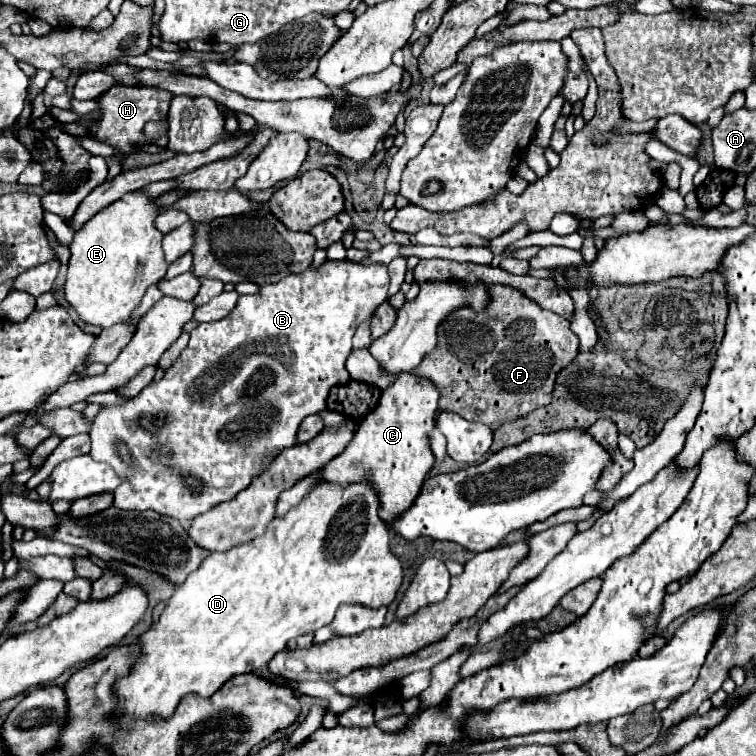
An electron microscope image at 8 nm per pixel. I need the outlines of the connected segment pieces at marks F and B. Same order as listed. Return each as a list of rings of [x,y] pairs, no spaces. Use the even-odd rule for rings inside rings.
[[[491,285],[487,287],[487,293],[491,291],[491,305],[489,309],[483,309],[483,313],[475,313],[475,309],[471,307],[463,307],[455,313],[449,313],[441,323],[439,323],[439,329],[437,329],[437,335],[439,335],[439,341],[437,341],[437,347],[435,351],[427,353],[427,357],[423,357],[423,361],[411,371],[419,381],[421,379],[427,379],[431,381],[437,389],[439,389],[439,413],[441,411],[451,411],[451,413],[457,413],[461,415],[463,419],[467,421],[475,421],[475,423],[485,423],[489,427],[497,427],[505,421],[513,421],[513,419],[519,419],[519,417],[525,417],[527,413],[539,409],[539,407],[545,407],[551,403],[553,399],[553,389],[555,389],[555,379],[557,379],[557,373],[567,367],[579,353],[579,339],[577,335],[571,331],[569,327],[569,321],[553,311],[545,311],[541,309],[535,301],[527,299],[519,289],[513,289],[513,287],[507,287],[507,285]]]
[[[345,259],[345,261],[325,261],[319,269],[311,269],[311,267],[309,267],[309,269],[303,271],[303,273],[287,275],[287,277],[285,277],[283,281],[279,281],[279,283],[263,285],[261,291],[259,291],[257,295],[241,295],[237,307],[235,307],[227,317],[223,317],[223,319],[219,319],[219,321],[213,321],[213,323],[201,323],[197,329],[193,329],[193,331],[191,331],[189,345],[181,351],[181,355],[177,357],[177,361],[165,371],[163,379],[149,383],[137,397],[129,399],[127,403],[121,403],[121,405],[103,405],[101,411],[99,411],[99,413],[93,417],[93,421],[91,421],[91,433],[89,433],[89,435],[91,435],[91,457],[93,457],[95,461],[105,461],[105,463],[109,463],[109,465],[115,469],[115,473],[119,473],[119,477],[121,477],[121,485],[115,489],[115,501],[113,501],[113,505],[119,507],[119,509],[123,509],[123,511],[147,511],[147,509],[151,509],[151,511],[155,511],[155,513],[159,513],[159,515],[169,515],[169,517],[179,519],[181,525],[183,525],[185,529],[189,529],[191,523],[193,523],[193,519],[195,519],[197,515],[207,513],[207,509],[215,507],[215,505],[219,505],[219,503],[223,503],[223,501],[231,501],[239,491],[247,489],[247,485],[251,485],[251,481],[253,481],[255,477],[259,477],[261,473],[267,471],[267,465],[271,465],[271,461],[273,461],[283,449],[293,447],[293,445],[297,443],[297,429],[299,429],[299,423],[301,423],[307,415],[313,415],[315,411],[323,411],[323,409],[327,407],[329,389],[335,387],[335,385],[343,385],[343,383],[351,381],[351,375],[349,375],[347,369],[345,369],[345,361],[347,361],[347,357],[349,357],[349,353],[351,353],[351,339],[353,339],[353,333],[355,333],[355,329],[357,329],[367,317],[371,317],[373,311],[387,299],[387,289],[389,289],[389,275],[387,275],[387,267],[385,267],[385,265],[369,265],[369,267],[367,267],[367,265],[359,265],[359,263],[347,261],[347,259]]]

